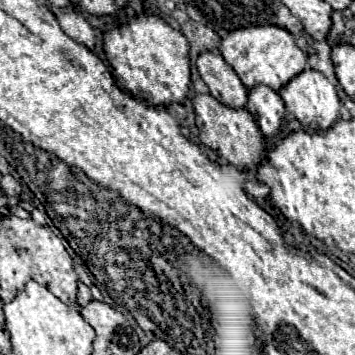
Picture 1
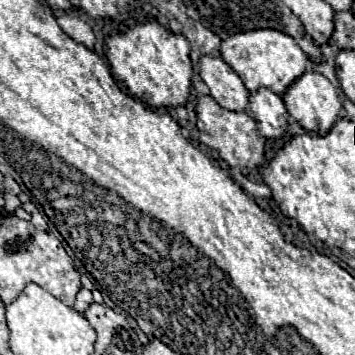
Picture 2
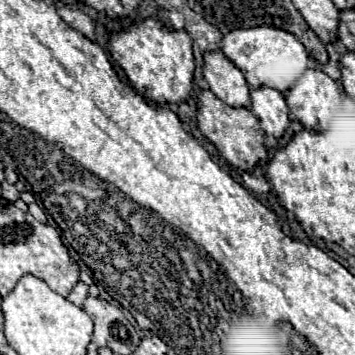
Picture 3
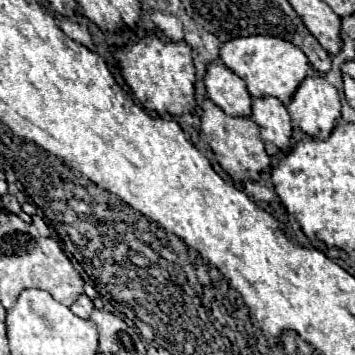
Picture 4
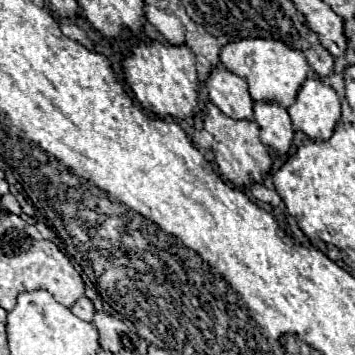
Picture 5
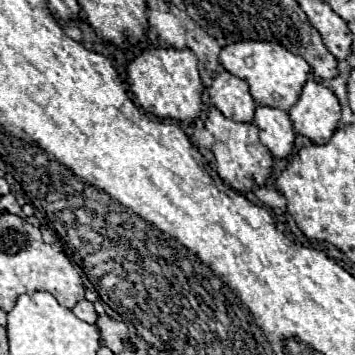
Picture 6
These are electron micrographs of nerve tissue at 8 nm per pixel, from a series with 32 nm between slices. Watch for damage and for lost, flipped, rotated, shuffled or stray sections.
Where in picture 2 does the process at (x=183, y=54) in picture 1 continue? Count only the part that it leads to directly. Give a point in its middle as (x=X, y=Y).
(x=153, y=63)

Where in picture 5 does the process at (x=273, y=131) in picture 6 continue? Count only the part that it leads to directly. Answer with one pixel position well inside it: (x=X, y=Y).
(x=276, y=126)

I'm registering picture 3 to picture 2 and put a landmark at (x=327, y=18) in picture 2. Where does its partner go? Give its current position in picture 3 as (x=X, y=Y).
(x=329, y=13)

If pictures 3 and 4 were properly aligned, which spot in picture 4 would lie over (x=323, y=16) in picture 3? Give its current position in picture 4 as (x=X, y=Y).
(x=321, y=21)

